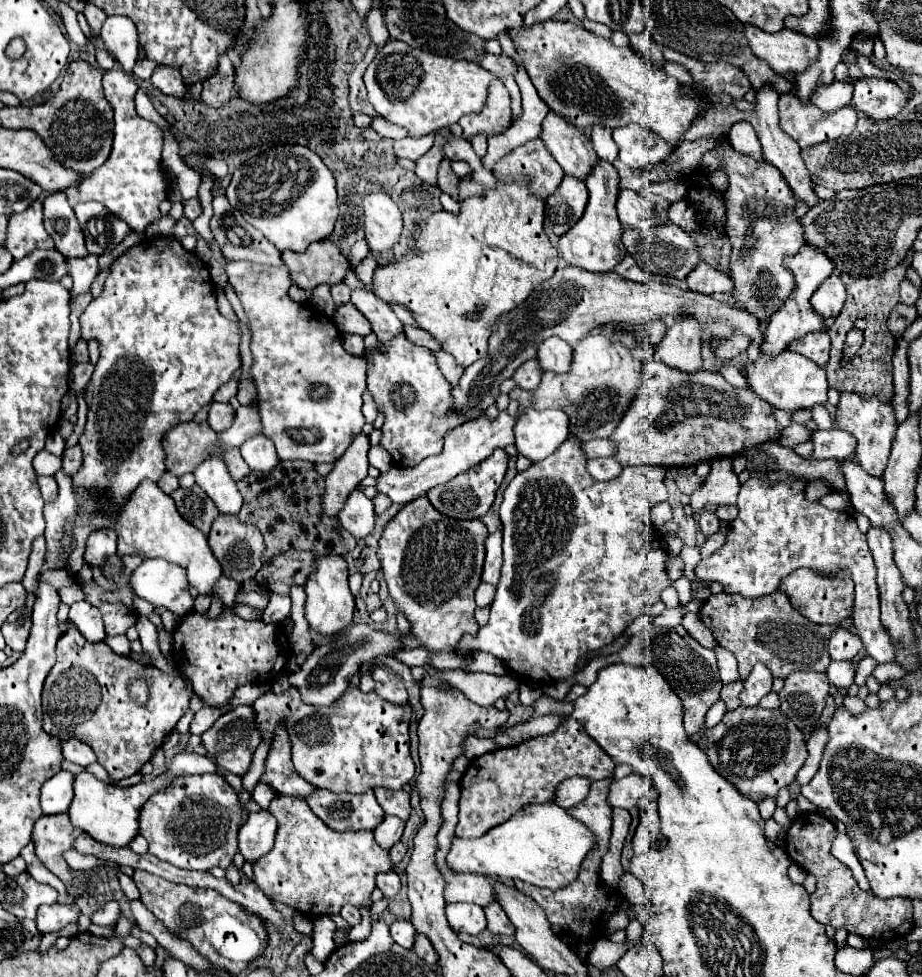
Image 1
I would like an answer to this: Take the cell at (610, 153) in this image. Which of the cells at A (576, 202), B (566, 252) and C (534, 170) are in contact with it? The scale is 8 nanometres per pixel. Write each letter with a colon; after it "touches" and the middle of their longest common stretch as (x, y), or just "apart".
A: apart
B: touches (606, 160)
C: apart

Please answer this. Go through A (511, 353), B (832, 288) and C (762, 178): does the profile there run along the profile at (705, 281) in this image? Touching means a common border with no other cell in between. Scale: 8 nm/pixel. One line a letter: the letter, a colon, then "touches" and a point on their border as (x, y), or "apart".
A: touches (699, 292)
B: apart
C: touches (731, 281)

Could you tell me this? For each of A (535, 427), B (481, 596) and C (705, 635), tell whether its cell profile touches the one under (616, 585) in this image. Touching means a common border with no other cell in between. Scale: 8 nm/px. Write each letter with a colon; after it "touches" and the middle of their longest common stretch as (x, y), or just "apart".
A: touches (551, 452)
B: touches (493, 596)
C: apart

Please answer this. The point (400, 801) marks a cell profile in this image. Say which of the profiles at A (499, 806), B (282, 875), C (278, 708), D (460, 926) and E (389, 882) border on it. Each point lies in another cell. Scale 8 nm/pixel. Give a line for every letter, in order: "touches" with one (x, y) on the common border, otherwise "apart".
A: apart
B: apart
C: touches (387, 787)
D: apart
E: apart

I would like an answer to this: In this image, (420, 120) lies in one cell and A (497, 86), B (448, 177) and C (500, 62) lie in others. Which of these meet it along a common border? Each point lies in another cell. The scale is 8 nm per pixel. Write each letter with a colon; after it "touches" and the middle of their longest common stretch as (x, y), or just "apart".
A: touches (484, 105)
B: apart
C: touches (485, 68)

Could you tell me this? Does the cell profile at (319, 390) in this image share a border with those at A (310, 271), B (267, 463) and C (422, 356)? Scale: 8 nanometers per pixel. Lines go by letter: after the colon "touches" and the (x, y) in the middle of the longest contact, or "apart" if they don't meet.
A: touches (288, 272)
B: touches (273, 444)
C: touches (366, 373)

